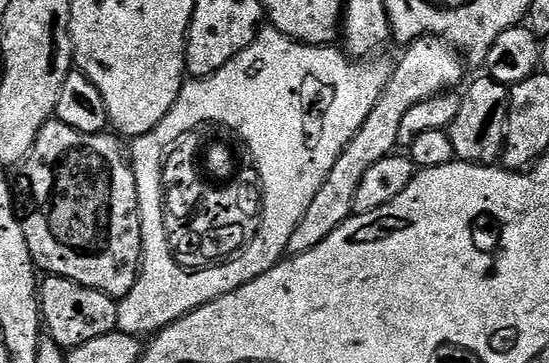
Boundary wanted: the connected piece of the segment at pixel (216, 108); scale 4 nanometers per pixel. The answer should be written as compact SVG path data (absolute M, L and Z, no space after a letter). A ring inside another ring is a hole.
M264 27L257 33L254 43L226 63L226 67L209 77L198 77L185 83L174 107L170 107L158 127L146 131L146 135L131 138L130 160L138 187L144 259L134 287L125 297L119 298L116 324L119 332L141 339L155 335L198 307L238 291L238 287L258 279L258 275L266 275L266 271L285 260L290 235L294 235L298 223L302 223L306 207L314 203L314 195L318 195L322 183L326 183L326 175L334 171L334 163L338 163L350 139L358 135L388 86L390 65L384 61L376 61L373 65L370 62L368 59L353 59L344 51L339 53L336 47L304 45L282 35L282 31ZM204 117L220 117L220 121L236 125L236 129L252 141L252 148L260 156L264 171L246 171L238 185L200 183L194 173L200 191L198 201L188 205L192 203L192 195L190 189L186 189L184 193L188 195L180 201L186 201L186 207L180 207L178 191L182 193L182 189L174 189L174 195L170 195L166 181L163 165L167 159L167 148L180 133L192 128L196 122L204 122Z

